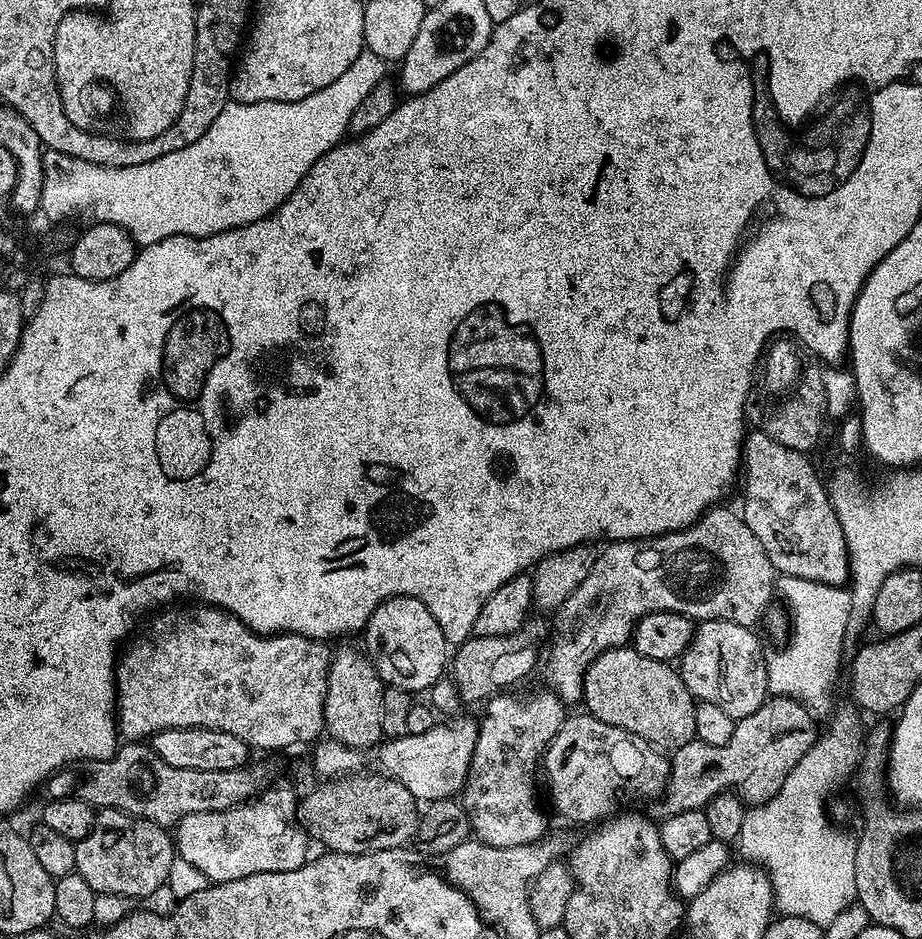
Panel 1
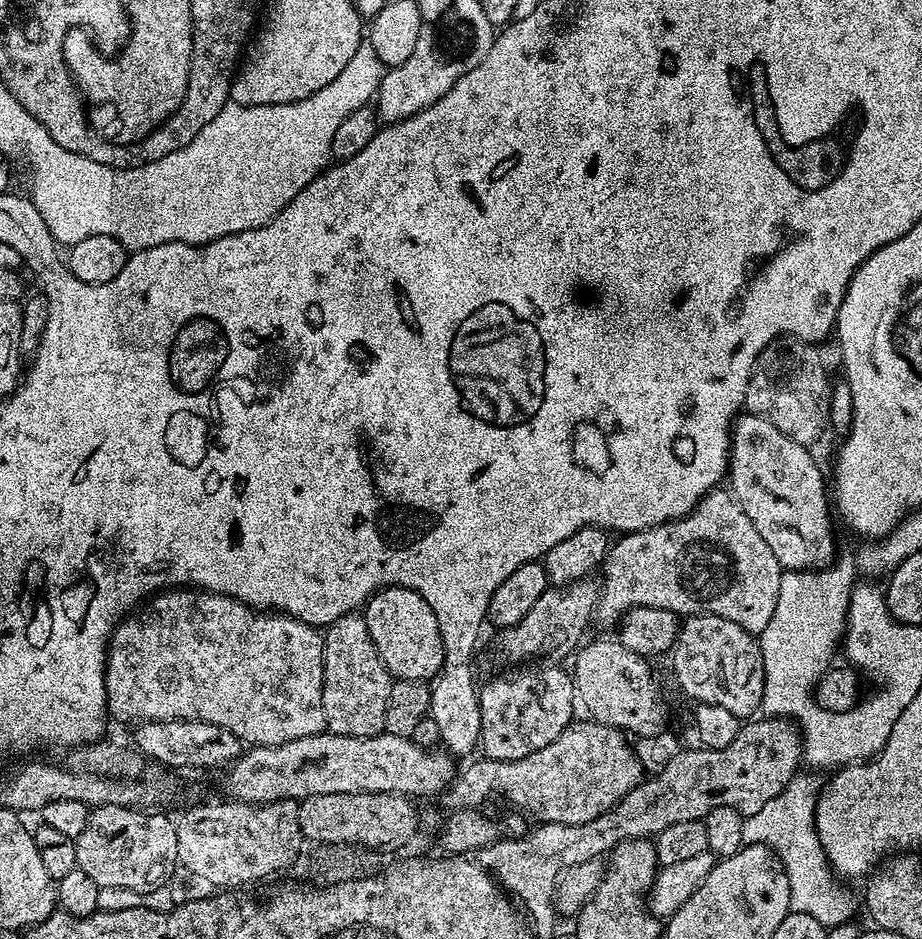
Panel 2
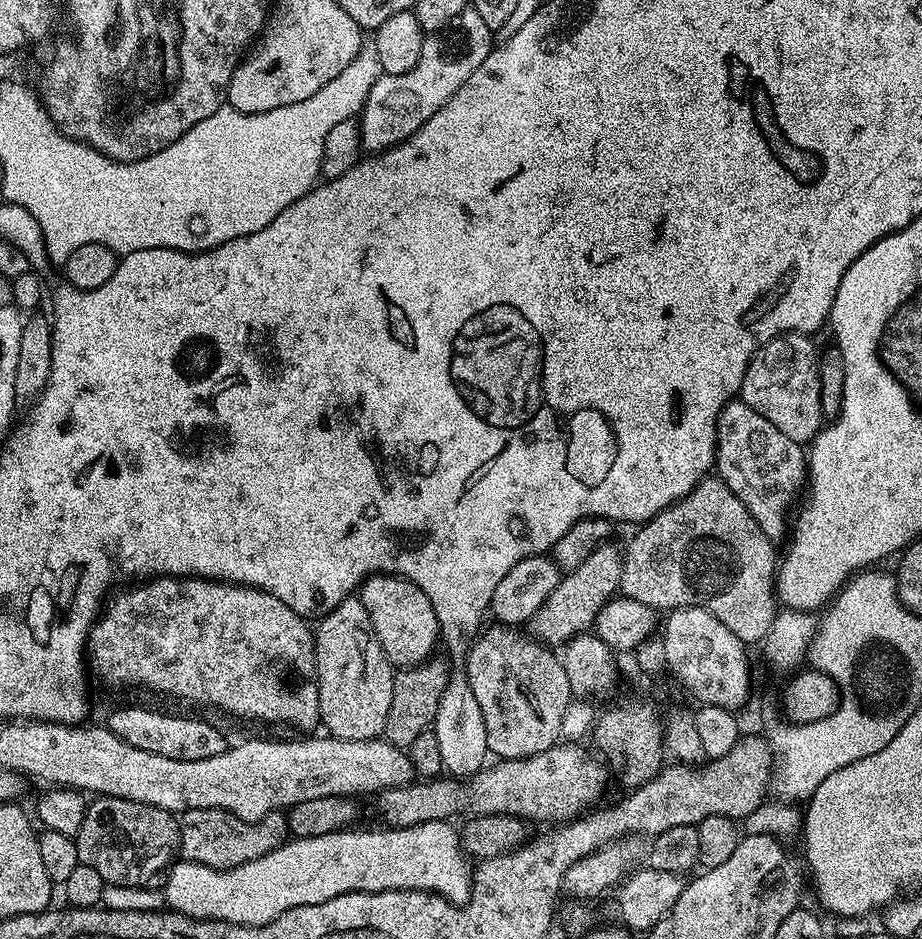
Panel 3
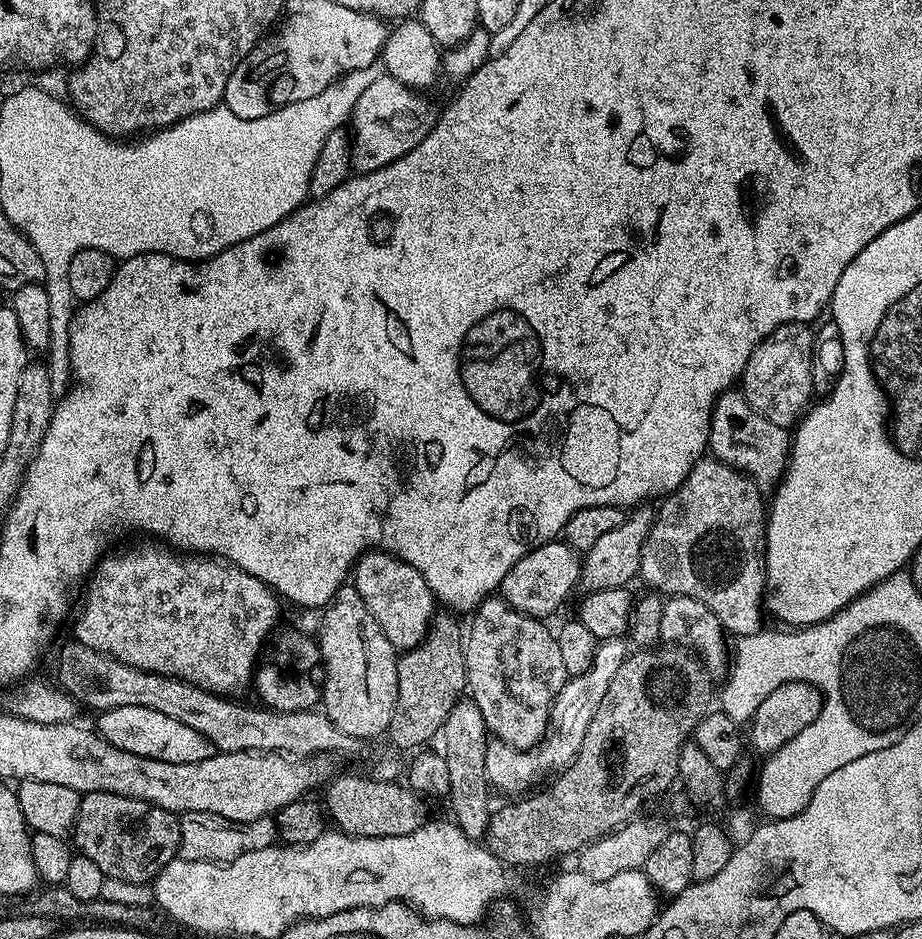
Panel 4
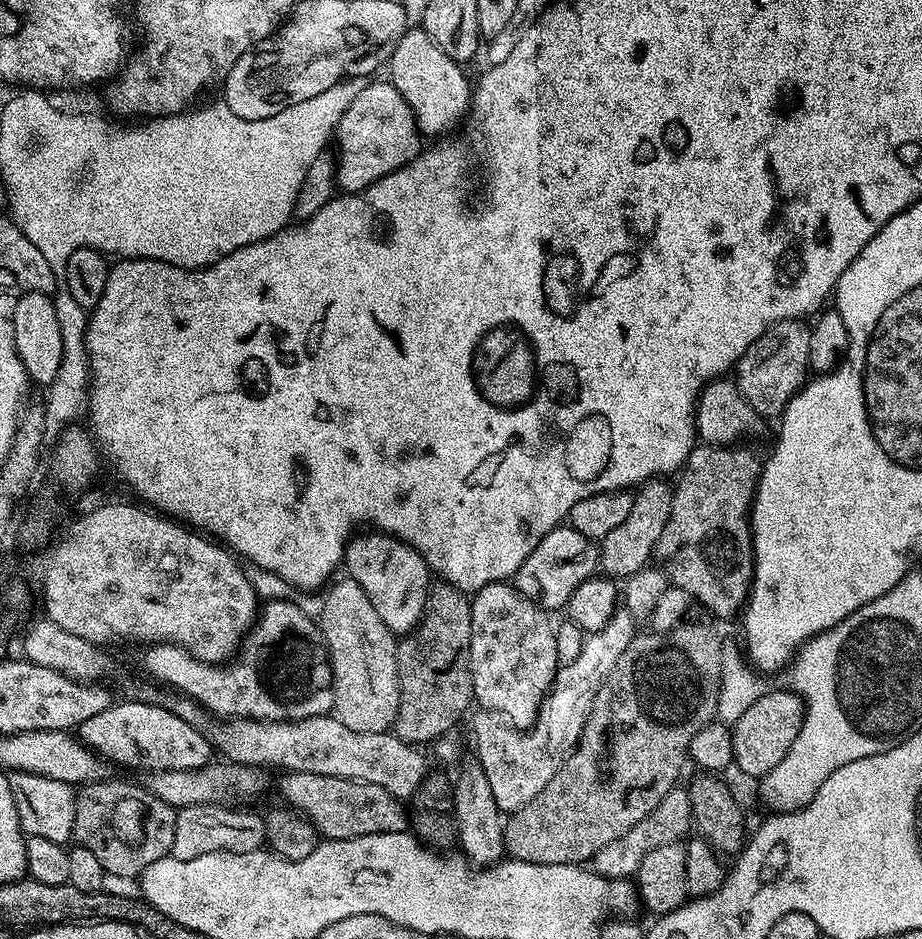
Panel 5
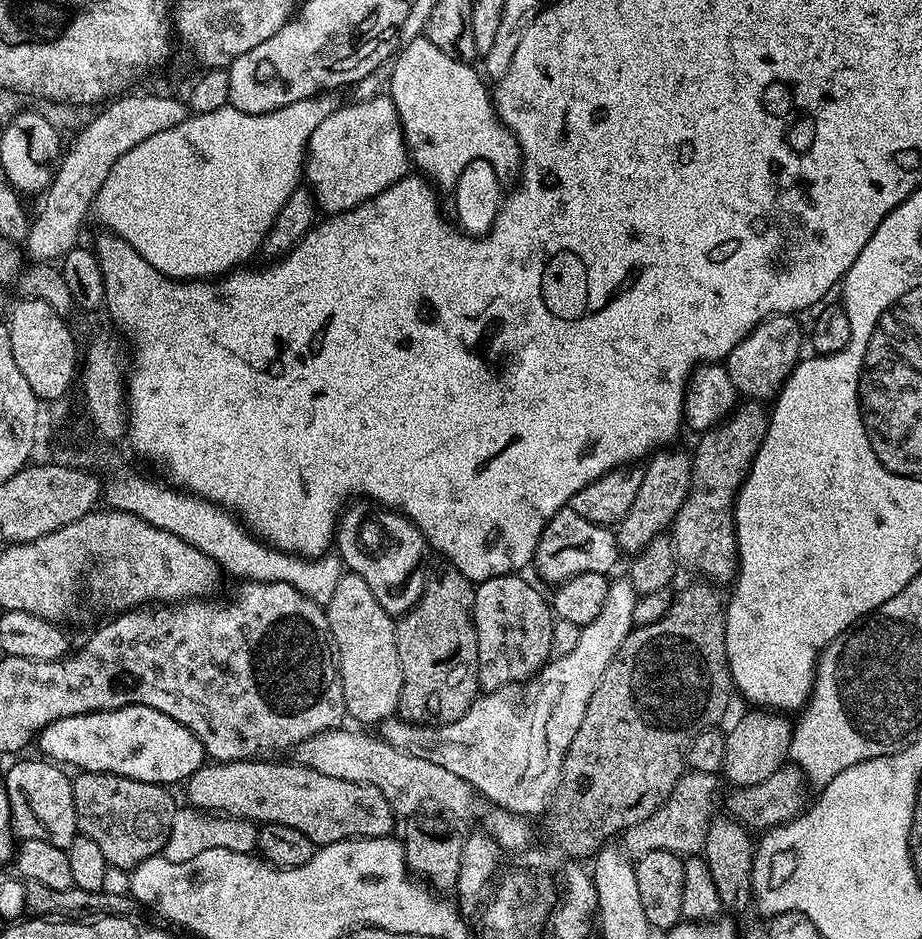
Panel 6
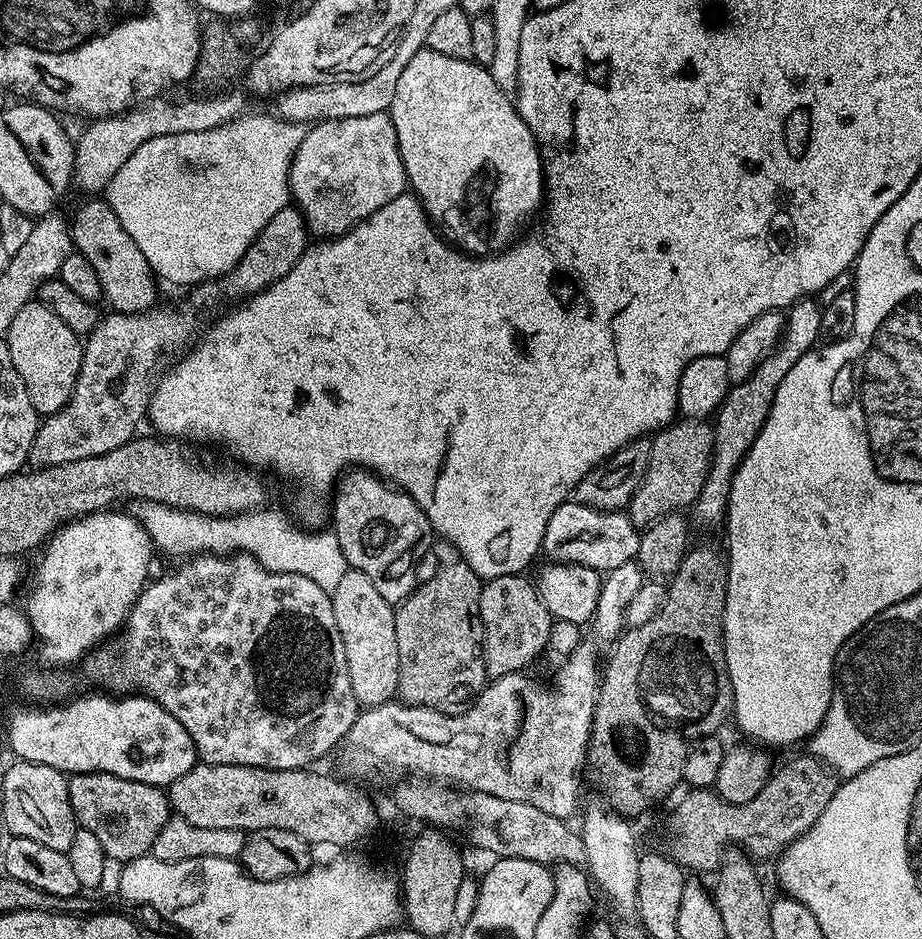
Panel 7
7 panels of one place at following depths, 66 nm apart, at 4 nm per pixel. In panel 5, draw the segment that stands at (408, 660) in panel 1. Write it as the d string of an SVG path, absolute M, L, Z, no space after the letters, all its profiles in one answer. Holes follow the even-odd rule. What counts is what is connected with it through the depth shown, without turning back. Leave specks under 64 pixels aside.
M368 530L365 536L353 535L344 549L343 567L348 567L347 575L362 590L366 590L366 598L370 598L374 610L378 610L378 618L386 622L386 626L394 634L407 634L420 623L424 617L424 607L428 605L430 595L430 569L428 563L403 540L390 536L379 530Z

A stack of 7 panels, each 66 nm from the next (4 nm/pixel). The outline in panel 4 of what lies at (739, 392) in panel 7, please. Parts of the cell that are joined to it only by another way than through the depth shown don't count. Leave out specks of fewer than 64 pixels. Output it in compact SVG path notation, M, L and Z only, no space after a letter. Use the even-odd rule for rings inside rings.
M702 458L690 470L690 474L686 474L686 478L681 484L663 497L664 504L658 508L658 515L655 517L650 534L646 538L646 542L642 546L642 558L640 559L639 579L645 580L649 584L651 591L656 594L663 594L665 597L685 596L686 598L694 598L698 602L702 602L706 606L710 606L710 610L714 610L714 614L718 618L721 628L725 633L731 634L733 637L749 636L755 632L761 631L762 624L760 619L766 616L766 605L764 602L764 525L766 523L766 500L762 497L762 490L752 481L747 471L739 468L731 468L728 464L715 458Z

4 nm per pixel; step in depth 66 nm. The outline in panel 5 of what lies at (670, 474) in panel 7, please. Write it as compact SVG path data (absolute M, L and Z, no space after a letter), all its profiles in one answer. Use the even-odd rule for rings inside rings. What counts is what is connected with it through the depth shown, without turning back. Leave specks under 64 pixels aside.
M653 478L639 485L634 492L634 506L630 509L630 515L599 541L598 568L605 577L630 577L653 559L658 538L662 538L662 530L666 530L666 522L670 518L673 485L668 482L664 478Z

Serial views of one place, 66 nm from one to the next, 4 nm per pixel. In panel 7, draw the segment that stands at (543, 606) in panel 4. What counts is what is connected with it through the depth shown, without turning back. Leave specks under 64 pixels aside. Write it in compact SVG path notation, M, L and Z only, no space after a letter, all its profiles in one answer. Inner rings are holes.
M565 502L550 514L550 522L546 522L542 552L557 564L590 566L598 573L607 574L618 566L633 563L639 545L640 532L623 511L603 512L585 504Z

